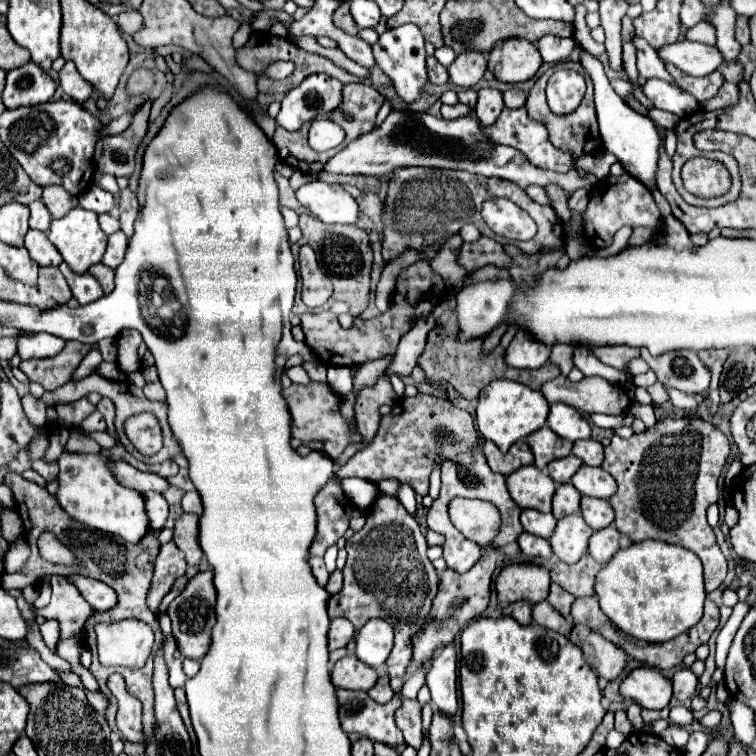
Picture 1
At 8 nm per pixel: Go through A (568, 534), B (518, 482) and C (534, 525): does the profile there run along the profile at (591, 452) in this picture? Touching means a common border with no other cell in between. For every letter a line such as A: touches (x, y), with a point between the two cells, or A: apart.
A: apart
B: apart
C: apart

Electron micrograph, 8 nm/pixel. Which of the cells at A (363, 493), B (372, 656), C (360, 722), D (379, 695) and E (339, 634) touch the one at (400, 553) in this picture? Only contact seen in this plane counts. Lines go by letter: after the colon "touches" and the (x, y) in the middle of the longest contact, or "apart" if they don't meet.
A: touches (372, 503)
B: touches (392, 629)
C: touches (401, 687)
D: touches (389, 682)
E: touches (346, 619)

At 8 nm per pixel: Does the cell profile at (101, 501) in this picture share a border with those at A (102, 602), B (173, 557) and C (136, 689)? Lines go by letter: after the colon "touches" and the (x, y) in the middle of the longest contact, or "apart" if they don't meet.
A: apart
B: apart
C: touches (97, 529)

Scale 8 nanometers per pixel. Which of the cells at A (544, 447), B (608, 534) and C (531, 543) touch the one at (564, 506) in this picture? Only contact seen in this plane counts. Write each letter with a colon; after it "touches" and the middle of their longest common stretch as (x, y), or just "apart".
A: apart
B: apart
C: apart

